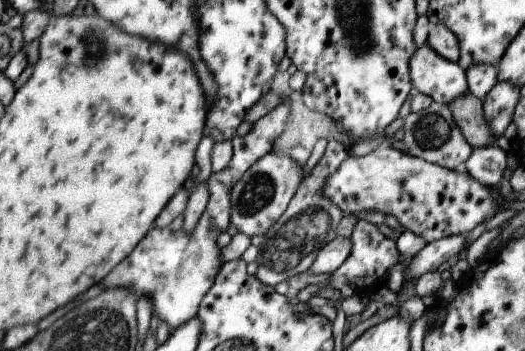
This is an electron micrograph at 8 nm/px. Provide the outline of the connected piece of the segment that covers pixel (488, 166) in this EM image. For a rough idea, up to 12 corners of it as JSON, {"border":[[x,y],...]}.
{"border":[[472,148],[462,169],[487,186],[502,179],[507,152]]}

